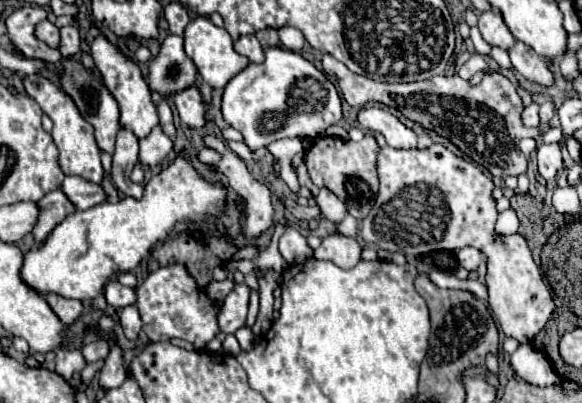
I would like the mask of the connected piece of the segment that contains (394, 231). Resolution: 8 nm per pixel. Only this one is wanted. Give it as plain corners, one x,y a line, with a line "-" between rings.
375,134
381,152
379,152
379,196
369,212
369,216
361,222
359,236
371,246
403,252
405,256
427,254
437,250
455,250
465,246
475,246
487,256
487,288
489,288
489,306
499,320
499,326
505,336
515,338
519,344
531,344
533,336
537,336
545,324
551,320
555,302
551,298
551,288
543,282
543,274
539,266
533,262
533,256
527,248
523,236
497,236
495,234
495,200
491,198
493,180
481,166
467,162
453,152
449,152
441,144
433,144
427,150
395,150
391,148
381,134

